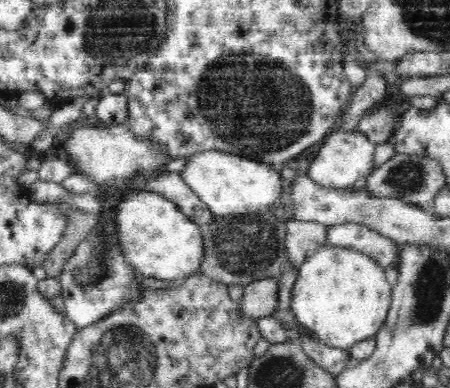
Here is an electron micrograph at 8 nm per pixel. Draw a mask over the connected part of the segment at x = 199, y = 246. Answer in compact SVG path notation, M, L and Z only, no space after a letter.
M138 191L126 195L119 203L117 210L117 232L119 242L126 247L127 258L131 260L132 267L148 278L158 280L188 281L198 277L203 272L204 262L208 260L206 238L203 228L192 222L188 215L180 210L175 202L164 198L161 194L152 191Z

